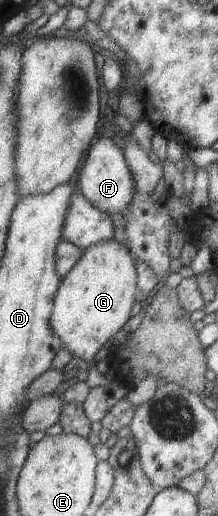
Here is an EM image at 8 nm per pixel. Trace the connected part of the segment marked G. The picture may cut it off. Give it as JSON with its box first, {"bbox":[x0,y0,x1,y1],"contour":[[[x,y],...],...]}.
{"bbox":[49,238,137,365],"contour":[[[113,238],[82,250],[71,271],[60,281],[54,295],[49,327],[75,357],[91,365],[96,350],[109,342],[129,319],[137,290],[135,261],[129,249]]]}

